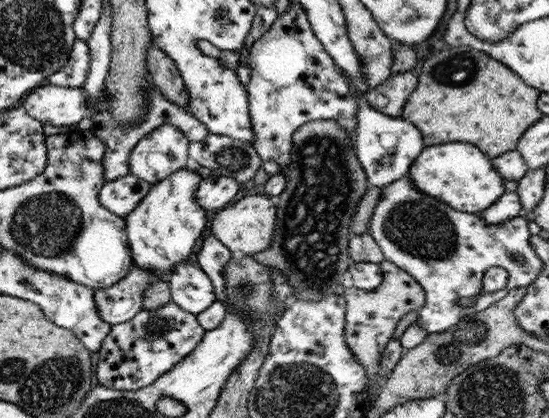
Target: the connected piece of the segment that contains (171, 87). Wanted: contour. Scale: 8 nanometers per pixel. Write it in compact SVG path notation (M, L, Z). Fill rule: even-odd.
M153 44L146 54L151 84L157 87L171 102L188 112L188 92L174 60Z

